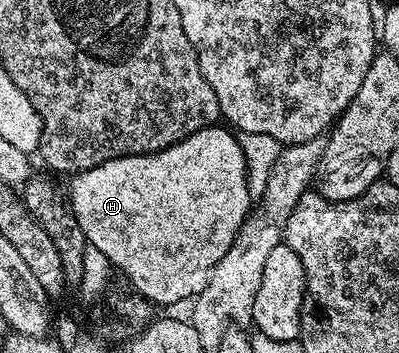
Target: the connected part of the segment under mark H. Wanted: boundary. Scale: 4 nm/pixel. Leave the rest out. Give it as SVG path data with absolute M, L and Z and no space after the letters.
M221 127L204 128L158 152L148 152L138 156L124 156L123 158L115 158L111 162L103 162L91 170L83 170L76 173L70 179L73 181L68 181L69 201L73 207L75 218L85 235L86 245L92 251L94 248L101 255L98 257L108 261L116 271L118 268L133 283L135 288L133 290L148 301L150 305L152 305L151 303L177 304L180 300L189 302L197 297L207 286L207 282L211 278L211 270L215 270L215 266L221 261L223 254L227 254L227 250L231 250L231 242L235 242L235 234L239 234L243 222L249 217L251 197L248 190L248 164L244 160L243 150L240 148L238 137L228 127L225 127L226 129Z

